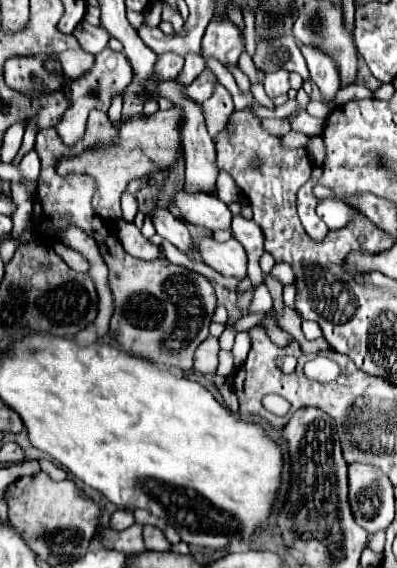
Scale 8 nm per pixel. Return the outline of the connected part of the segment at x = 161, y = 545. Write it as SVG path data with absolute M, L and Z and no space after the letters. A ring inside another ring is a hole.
M144 526L144 544L148 550L170 550L172 544L166 540L160 528Z

